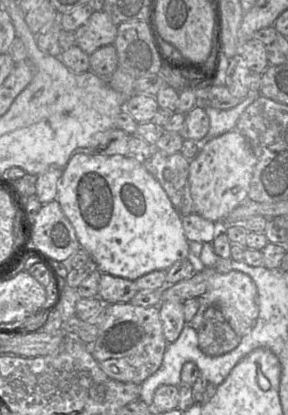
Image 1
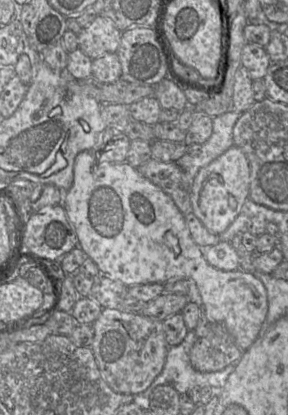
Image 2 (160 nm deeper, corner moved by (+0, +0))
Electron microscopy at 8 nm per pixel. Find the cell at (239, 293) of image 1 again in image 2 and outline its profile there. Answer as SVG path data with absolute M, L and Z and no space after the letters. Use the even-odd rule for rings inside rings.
M91 151L80 152L74 162L73 183L63 193L62 206L77 235L78 247L95 262L101 275L120 281L127 287L164 284L172 278L191 280L200 293L208 321L223 325L242 351L247 350L261 334L268 312L267 291L261 280L241 268L222 271L211 266L204 250L192 239L185 216L171 196L128 162L102 162Z

